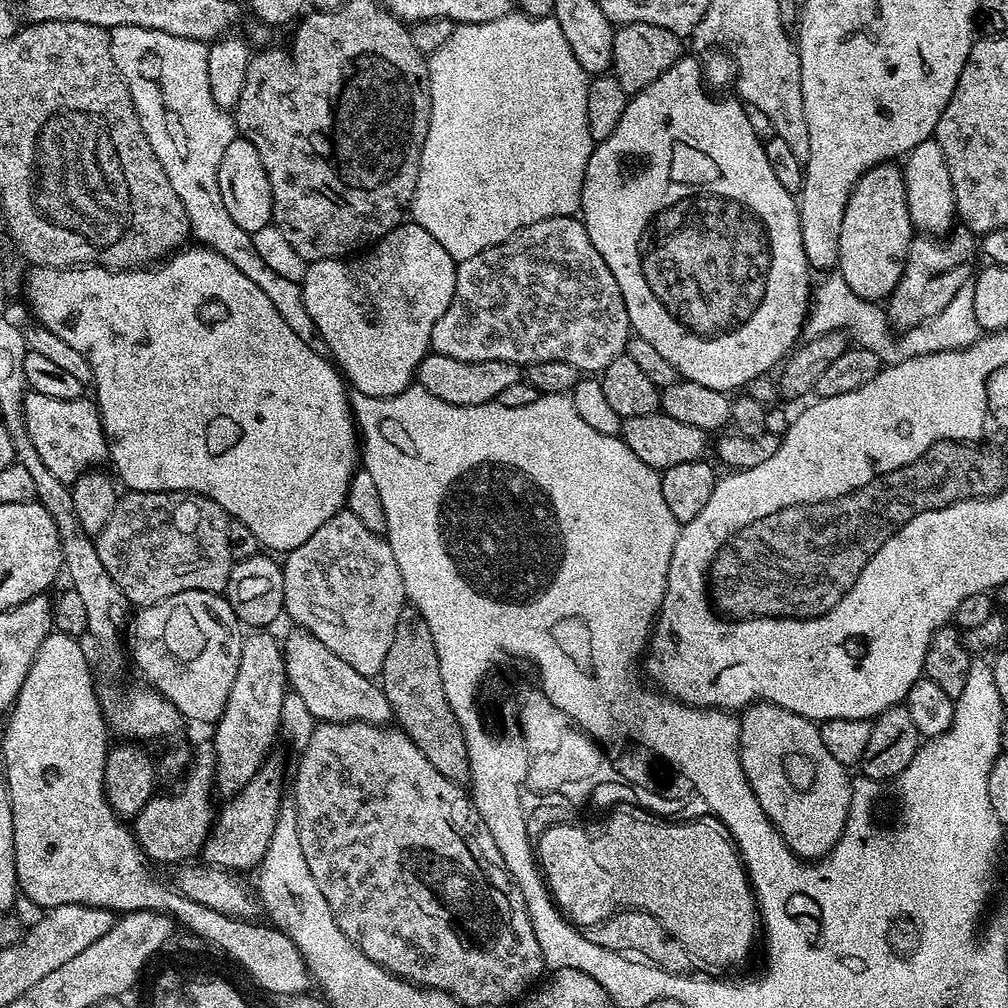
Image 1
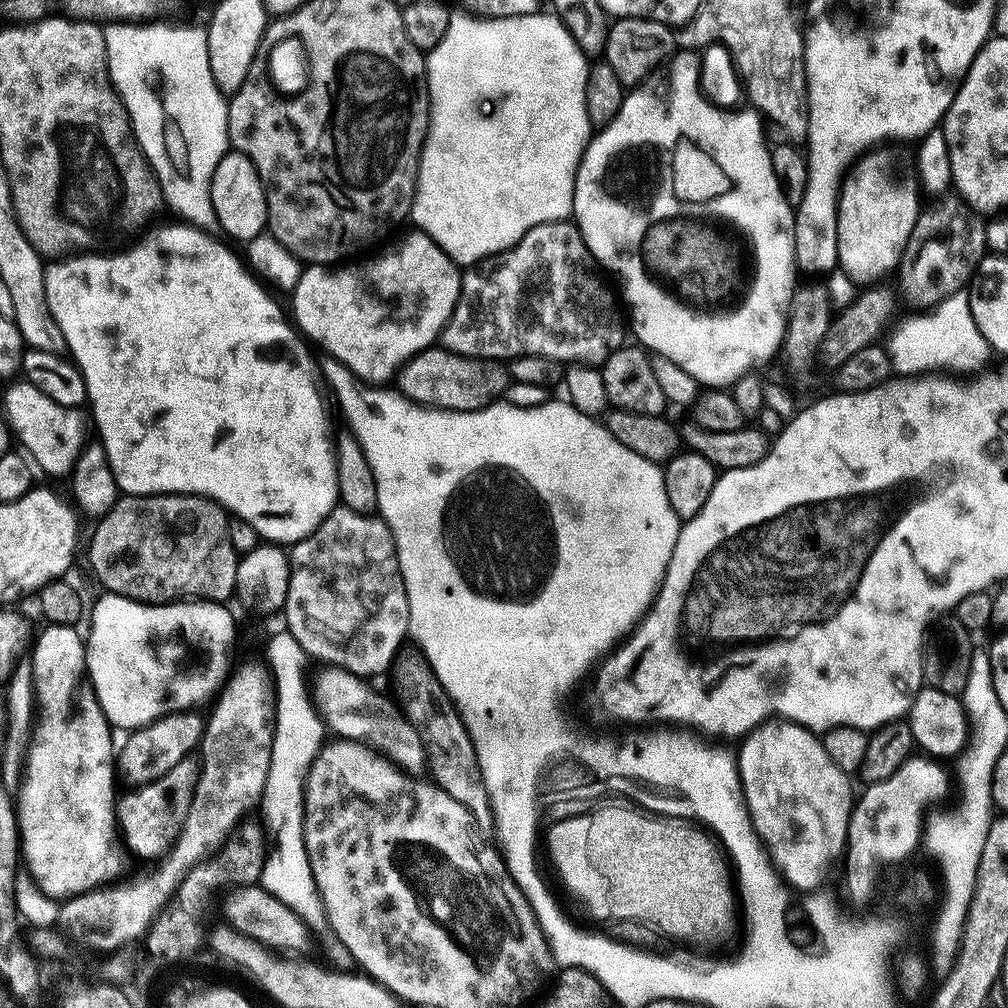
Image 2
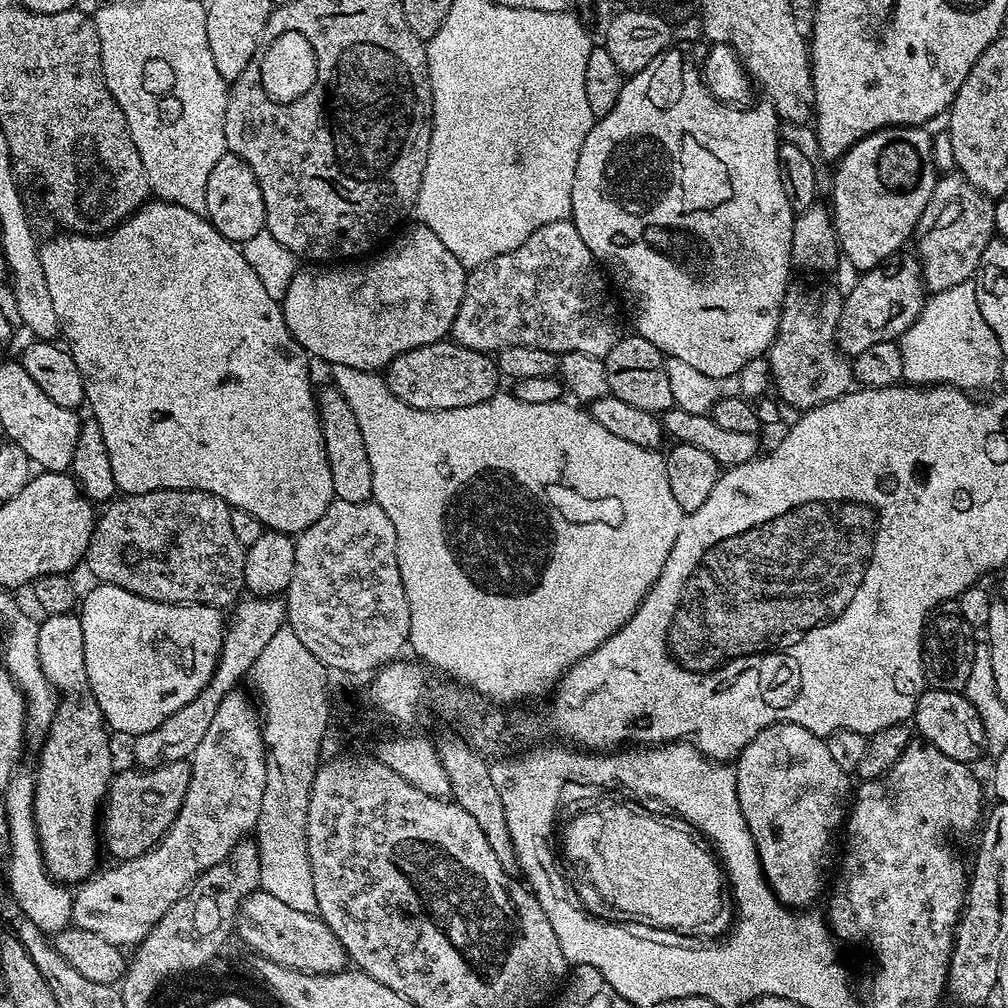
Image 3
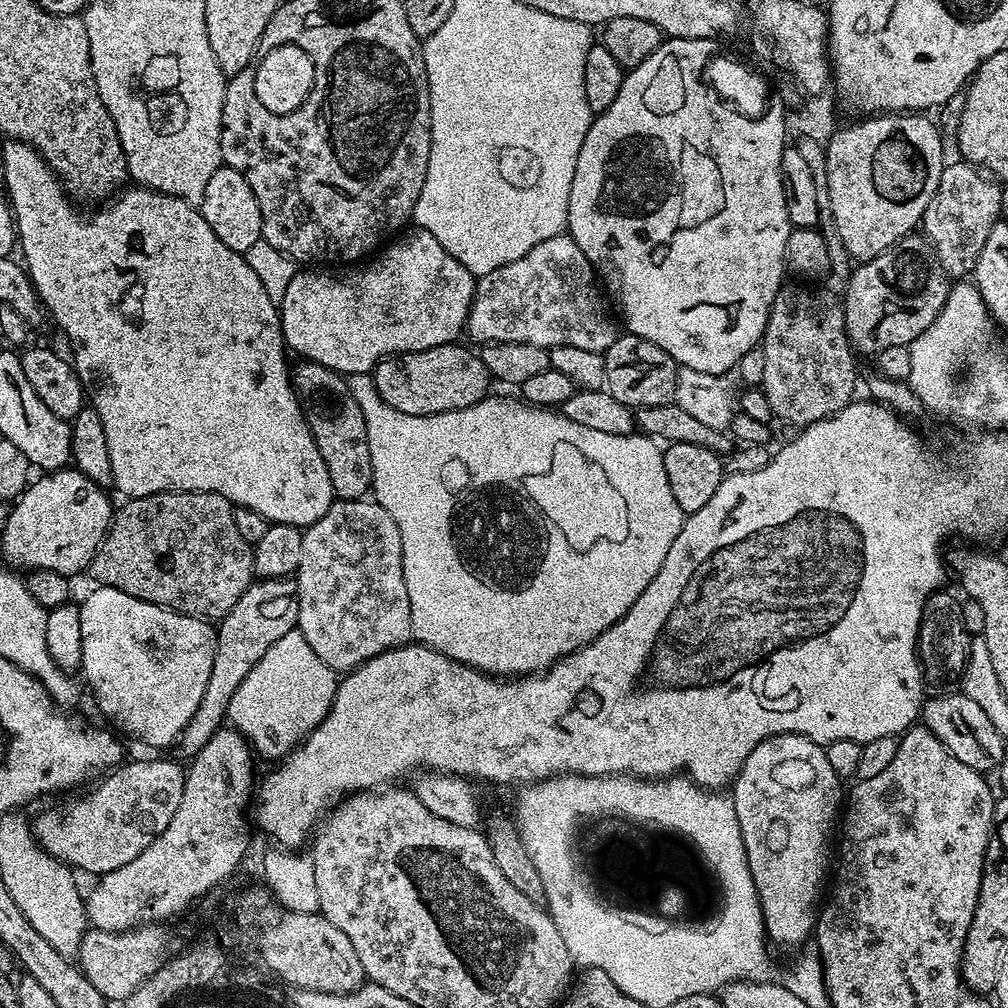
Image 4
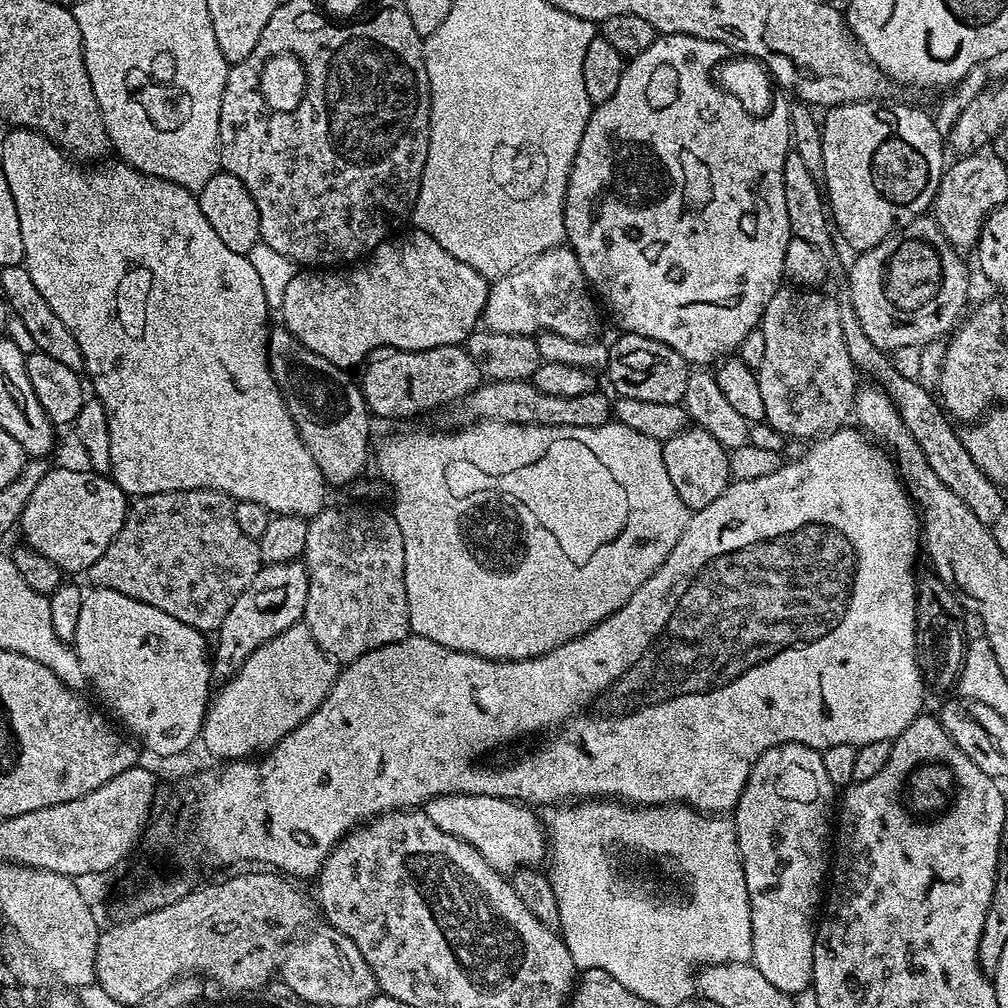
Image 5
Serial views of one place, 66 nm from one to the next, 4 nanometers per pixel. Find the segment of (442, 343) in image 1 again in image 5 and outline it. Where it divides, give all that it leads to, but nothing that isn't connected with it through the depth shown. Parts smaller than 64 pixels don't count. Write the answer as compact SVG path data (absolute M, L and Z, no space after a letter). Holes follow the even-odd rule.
M571 247L551 248L520 265L506 276L491 281L482 324L498 334L535 337L542 332L563 334L565 338L591 340L600 328L600 312L588 289L590 278L582 270Z

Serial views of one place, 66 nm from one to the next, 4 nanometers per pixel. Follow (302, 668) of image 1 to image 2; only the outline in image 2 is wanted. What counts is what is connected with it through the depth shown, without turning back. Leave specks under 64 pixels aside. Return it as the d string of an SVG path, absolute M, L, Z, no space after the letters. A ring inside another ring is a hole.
M324 666L310 684L310 695L315 703L316 711L329 729L332 728L337 737L359 740L373 746L387 756L393 763L405 770L412 770L415 764L423 765L424 743L418 738L418 730L414 730L395 699L383 696L371 688L369 681L363 676L355 676L345 668Z

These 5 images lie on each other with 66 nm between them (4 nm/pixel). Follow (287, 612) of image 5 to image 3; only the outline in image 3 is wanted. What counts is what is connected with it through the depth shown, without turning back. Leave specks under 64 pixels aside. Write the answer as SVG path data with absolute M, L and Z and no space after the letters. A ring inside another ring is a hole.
M258 596L241 599L235 605L232 620L227 621L224 632L224 642L220 651L220 658L216 663L216 672L212 681L182 710L175 712L169 720L164 720L162 726L150 730L146 734L135 737L132 756L139 767L151 770L161 764L188 760L198 750L202 740L206 738L206 730L214 722L214 714L222 706L222 700L228 692L235 692L241 687L240 679L251 673L256 666L256 660L262 654L266 642L278 634L278 630L286 624L286 604L283 599L274 596Z

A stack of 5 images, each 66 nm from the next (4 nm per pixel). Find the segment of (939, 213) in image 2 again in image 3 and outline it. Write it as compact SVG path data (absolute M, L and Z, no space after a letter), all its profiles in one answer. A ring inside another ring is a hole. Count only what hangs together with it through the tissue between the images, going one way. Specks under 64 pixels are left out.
M948 172L937 179L913 232L914 245L922 256L926 286L931 293L965 284L975 275L982 253L995 233L994 208L995 205L959 173Z

